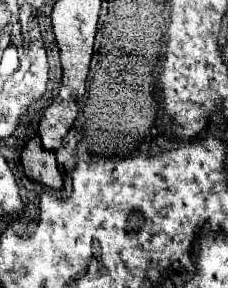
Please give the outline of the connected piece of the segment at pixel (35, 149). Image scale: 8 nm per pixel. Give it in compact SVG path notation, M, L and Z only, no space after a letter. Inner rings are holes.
M32 139L22 151L22 167L30 181L42 183L50 189L62 189L62 175L56 165L56 155L52 151L42 149L40 139Z

